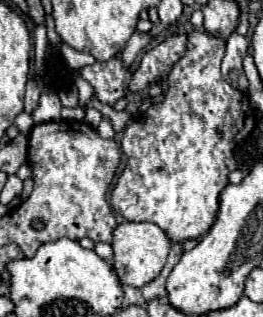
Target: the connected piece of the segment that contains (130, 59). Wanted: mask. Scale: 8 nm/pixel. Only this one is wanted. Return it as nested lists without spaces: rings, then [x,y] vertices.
[[[135,32],[135,34],[129,38],[129,42],[127,42],[125,50],[123,50],[123,62],[125,62],[127,66],[131,66],[131,64],[135,62],[135,58],[137,58],[137,54],[139,54],[143,48],[147,48],[151,42],[153,42],[153,36],[151,36],[151,34]]]

